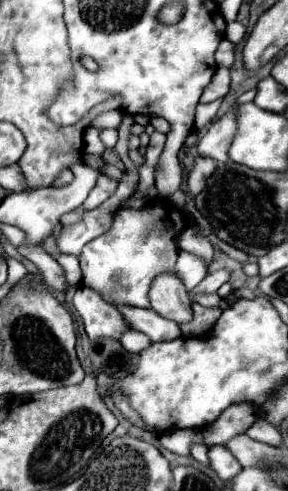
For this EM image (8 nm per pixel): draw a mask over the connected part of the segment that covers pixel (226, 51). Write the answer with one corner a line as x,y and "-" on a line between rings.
223,39
215,53
215,59
217,59
217,67
231,67
235,61
235,45
231,41

